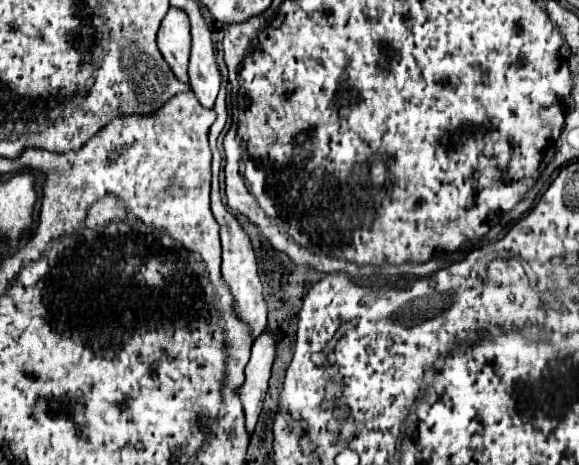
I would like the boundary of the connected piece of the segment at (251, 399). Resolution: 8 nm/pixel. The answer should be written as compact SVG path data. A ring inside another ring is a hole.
M262 333L254 345L252 355L246 365L246 381L236 389L236 395L242 401L244 415L246 415L246 431L252 433L254 425L258 421L258 415L262 411L264 395L268 389L270 369L274 363L274 335Z

